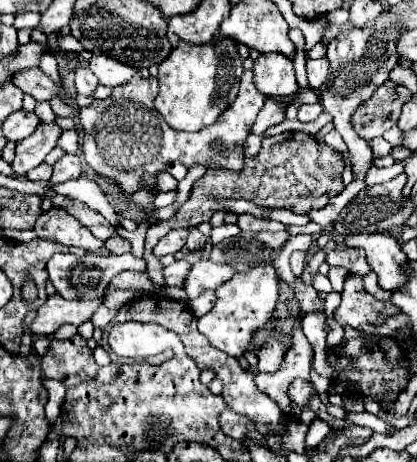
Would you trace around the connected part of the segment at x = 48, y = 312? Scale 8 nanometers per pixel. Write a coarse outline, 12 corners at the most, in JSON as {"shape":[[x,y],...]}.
{"shape":[[53,295],[29,325],[31,335],[53,335],[61,325],[89,321],[99,301]]}

